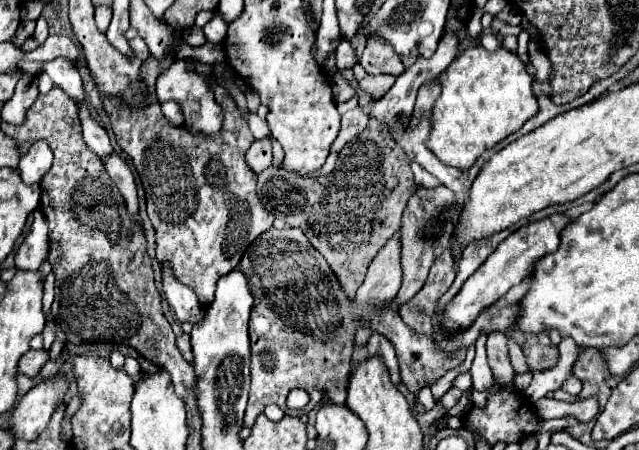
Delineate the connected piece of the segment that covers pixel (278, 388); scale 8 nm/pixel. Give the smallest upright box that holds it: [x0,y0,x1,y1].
[238,228,367,428]

